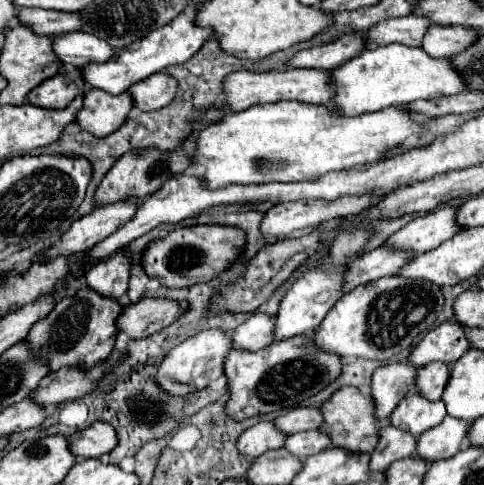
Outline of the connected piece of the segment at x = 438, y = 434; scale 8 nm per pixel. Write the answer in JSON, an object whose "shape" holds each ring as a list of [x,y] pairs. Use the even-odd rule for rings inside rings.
{"shape":[[[446,416],[436,428],[430,428],[416,438],[416,454],[428,464],[440,458],[450,458],[462,448],[466,432],[468,422]]]}

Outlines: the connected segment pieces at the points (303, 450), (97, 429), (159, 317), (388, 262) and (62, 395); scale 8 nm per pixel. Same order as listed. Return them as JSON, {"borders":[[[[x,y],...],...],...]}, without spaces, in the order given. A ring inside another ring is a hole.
{"borders":[[[[310,430],[310,432],[298,432],[298,434],[290,434],[284,440],[284,450],[292,452],[294,456],[298,456],[300,460],[306,460],[308,456],[324,450],[330,446],[330,440],[326,434],[322,434],[320,430]]],[[[94,422],[90,428],[72,434],[68,446],[74,458],[98,458],[116,446],[116,432],[110,424]]],[[[142,298],[136,304],[128,304],[122,308],[122,314],[116,318],[116,328],[134,338],[146,338],[152,332],[162,330],[172,324],[184,308],[166,298]]],[[[376,248],[376,250],[364,252],[344,270],[346,272],[344,294],[354,290],[360,284],[368,284],[376,278],[396,274],[408,262],[408,258],[410,258],[408,254],[396,252],[390,248]]],[[[60,368],[40,380],[36,390],[28,396],[30,400],[40,400],[46,406],[58,406],[68,400],[78,400],[96,388],[96,380],[86,378],[86,370],[80,368]]]]}

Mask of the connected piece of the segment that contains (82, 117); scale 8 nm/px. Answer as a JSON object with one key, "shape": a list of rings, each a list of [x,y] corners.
{"shape":[[[90,90],[84,96],[82,110],[78,112],[78,124],[84,130],[92,132],[94,136],[104,138],[126,124],[132,108],[134,108],[134,100],[130,92],[112,96],[108,92]]]}

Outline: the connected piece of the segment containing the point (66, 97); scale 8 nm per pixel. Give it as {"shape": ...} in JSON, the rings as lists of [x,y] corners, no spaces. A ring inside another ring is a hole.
{"shape":[[[72,68],[64,74],[56,74],[42,84],[38,84],[30,94],[30,102],[42,108],[66,108],[78,94],[84,96],[88,92],[88,84],[80,80],[80,68]]]}

